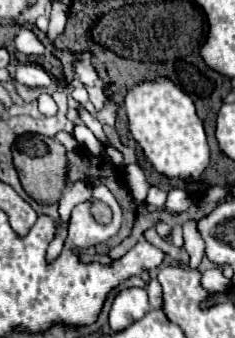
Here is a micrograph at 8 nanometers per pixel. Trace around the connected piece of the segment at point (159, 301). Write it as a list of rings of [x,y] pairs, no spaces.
[[[153,278],[149,284],[147,284],[147,294],[149,294],[149,304],[155,308],[155,310],[161,310],[163,308],[163,288],[161,284]]]

